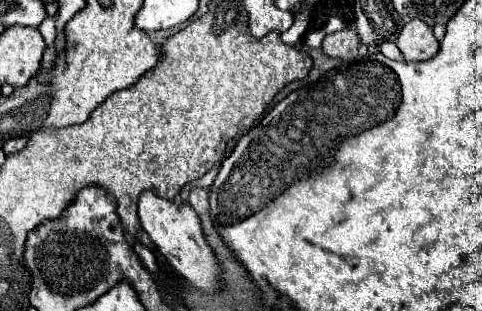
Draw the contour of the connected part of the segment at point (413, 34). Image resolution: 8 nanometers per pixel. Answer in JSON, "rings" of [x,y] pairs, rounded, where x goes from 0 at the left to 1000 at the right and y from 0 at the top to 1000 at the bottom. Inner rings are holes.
{"rings":[[[869,58],[849,64],[824,116],[824,154],[836,186],[849,199],[890,193],[911,167],[911,135],[898,116],[898,90],[890,90]]]}

